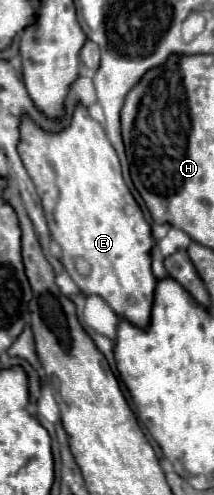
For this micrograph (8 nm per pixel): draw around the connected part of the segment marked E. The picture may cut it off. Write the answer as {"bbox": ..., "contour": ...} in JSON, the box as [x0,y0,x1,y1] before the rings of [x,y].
{"bbox":[18,105,156,327],"contour":[[[76,105],[70,127],[60,133],[44,131],[28,115],[22,115],[18,155],[36,185],[52,239],[62,247],[62,265],[68,271],[68,276],[56,278],[62,294],[70,296],[82,292],[84,295],[100,295],[118,317],[128,319],[136,327],[146,327],[150,321],[156,287],[156,277],[152,275],[150,261],[150,249],[154,245],[154,239],[150,233],[150,225],[140,211],[140,205],[134,201],[130,189],[122,179],[118,155],[108,143],[104,127],[88,115],[84,105]]]}

